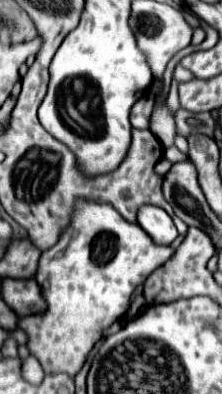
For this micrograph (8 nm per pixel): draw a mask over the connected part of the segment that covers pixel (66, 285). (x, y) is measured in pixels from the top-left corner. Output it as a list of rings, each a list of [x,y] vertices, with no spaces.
[[[85,199],[77,201],[71,225],[61,233],[57,245],[41,253],[39,269],[35,273],[35,281],[39,283],[47,309],[43,309],[37,315],[21,317],[17,327],[27,333],[27,349],[33,357],[39,359],[45,373],[67,373],[75,377],[87,361],[89,351],[95,347],[97,341],[103,339],[103,331],[125,315],[133,291],[159,265],[163,265],[163,261],[167,261],[173,255],[173,249],[155,245],[137,223],[123,221],[123,217],[119,217],[119,213],[111,209],[111,205],[93,203]]]

